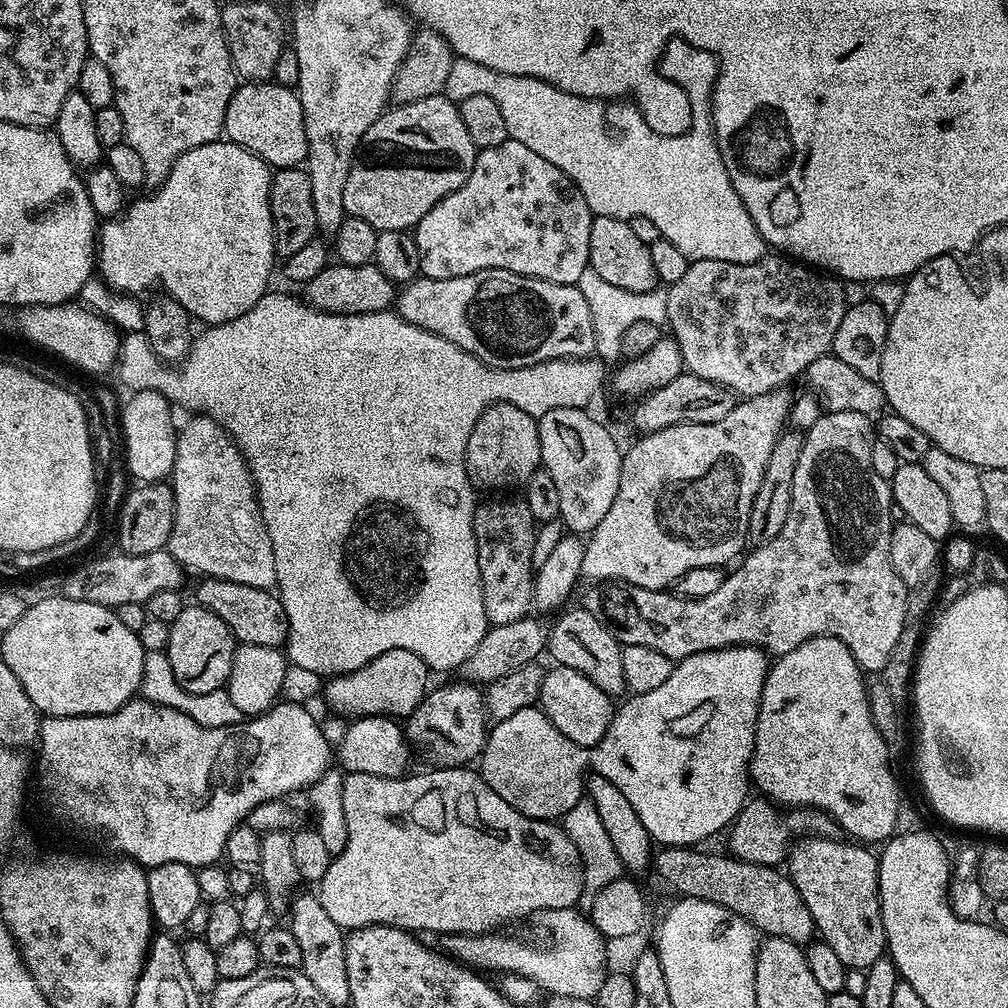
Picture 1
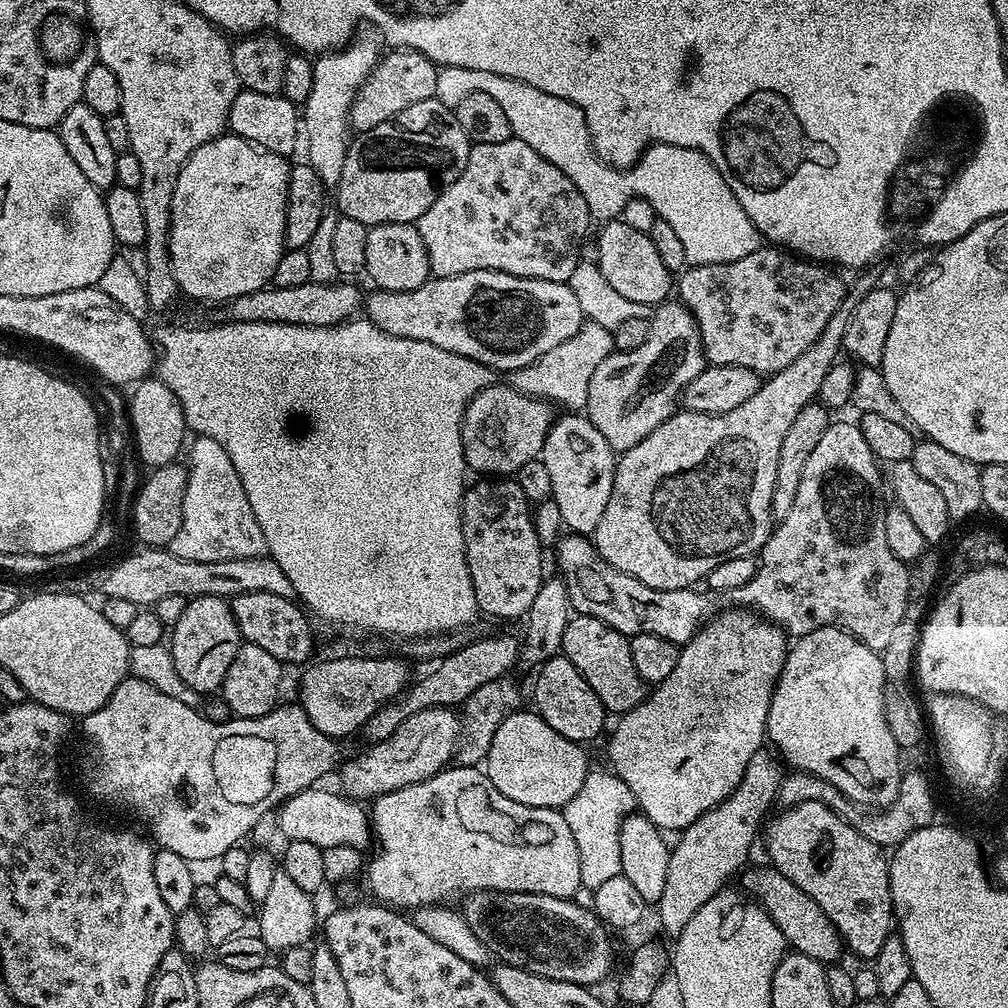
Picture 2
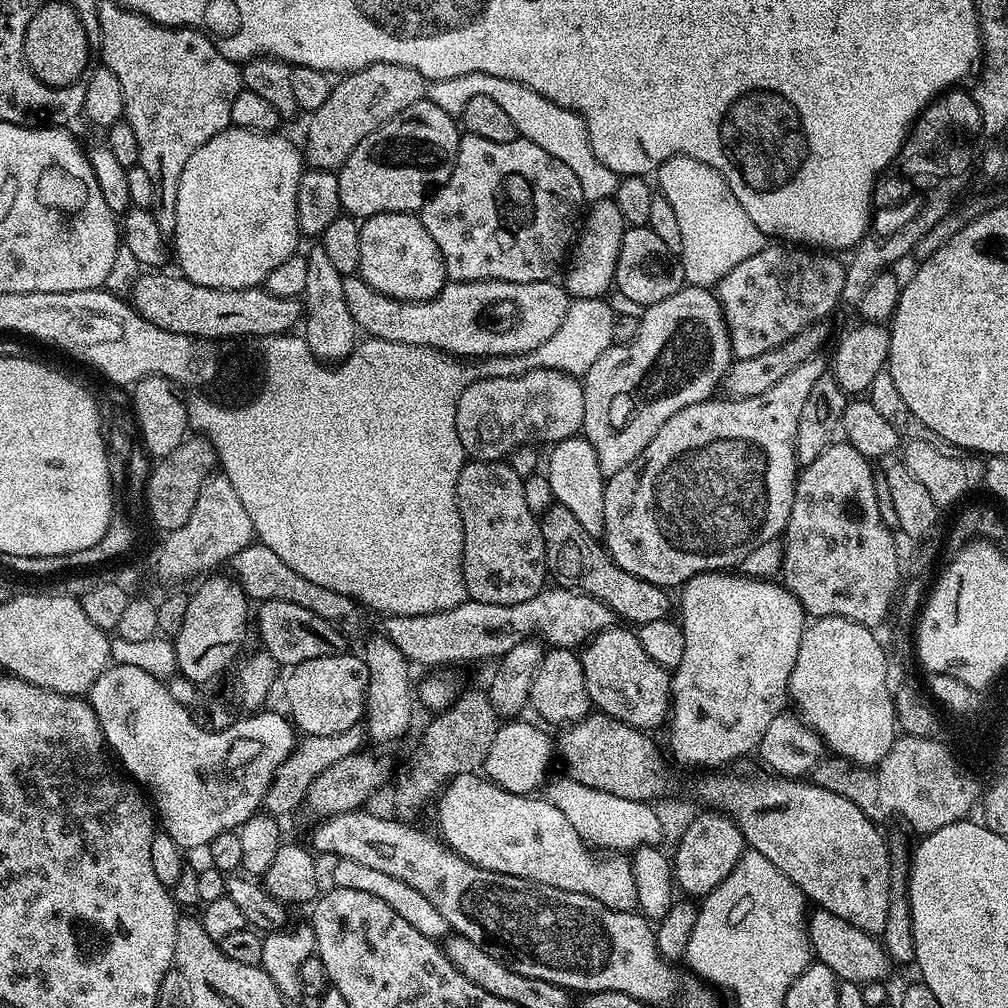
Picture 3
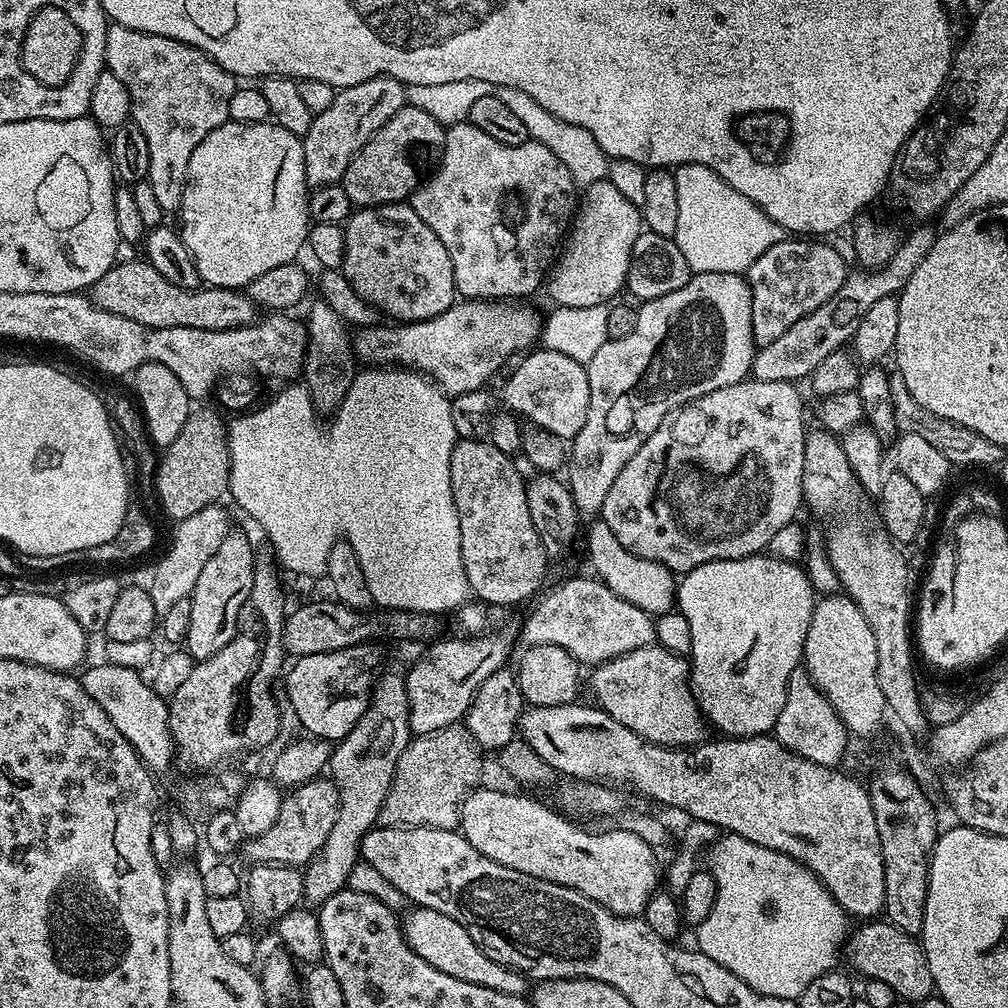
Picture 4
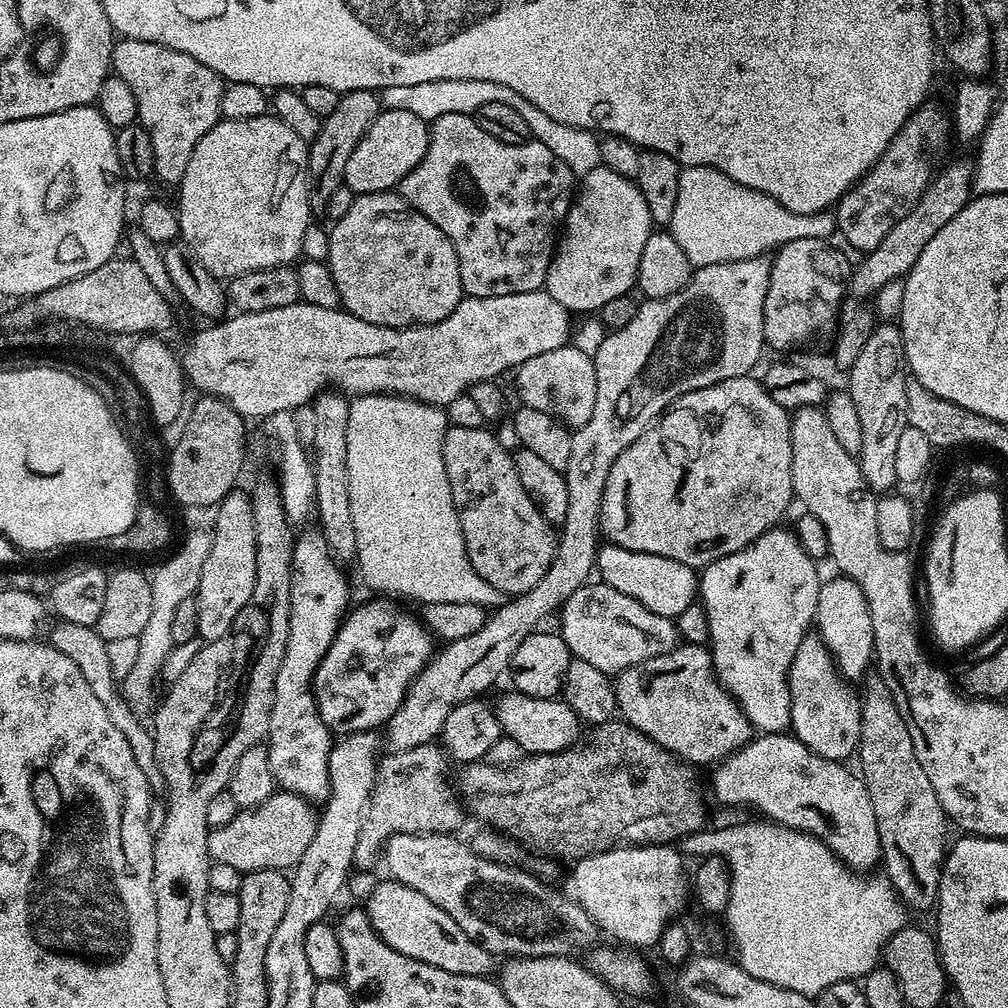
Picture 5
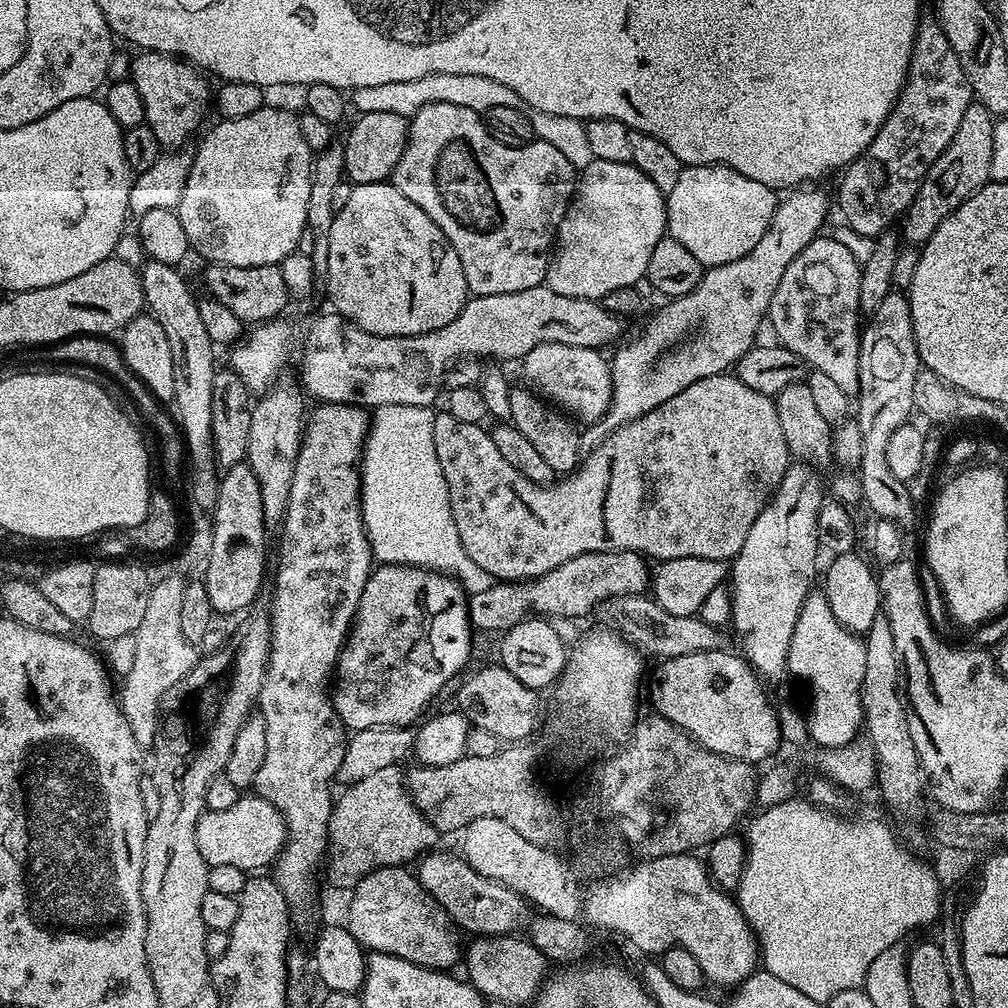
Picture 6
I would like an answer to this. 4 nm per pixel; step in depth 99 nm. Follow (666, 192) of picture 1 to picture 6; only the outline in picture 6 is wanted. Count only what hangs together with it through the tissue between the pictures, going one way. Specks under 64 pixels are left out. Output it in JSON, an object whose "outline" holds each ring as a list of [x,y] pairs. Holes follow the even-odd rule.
{"outline":[[[426,74],[422,78],[414,78],[410,82],[386,82],[386,86],[362,86],[355,89],[350,96],[351,107],[356,108],[357,113],[383,110],[385,114],[402,114],[409,118],[418,110],[422,110],[422,106],[430,106],[434,102],[454,102],[454,106],[466,106],[466,110],[474,110],[481,114],[490,110],[490,106],[511,106],[513,110],[528,113],[530,126],[534,126],[535,139],[550,142],[550,146],[555,146],[566,157],[566,162],[570,162],[578,170],[583,170],[594,159],[585,121],[562,118],[562,114],[542,114],[542,110],[534,110],[529,108],[526,102],[522,102],[522,98],[518,98],[518,94],[514,94],[514,90],[510,90],[510,86],[506,86],[502,82],[494,82],[494,78],[482,78],[482,74]],[[698,164],[681,167],[674,190],[666,193],[666,203],[667,235],[682,242],[705,269],[710,269],[734,262],[758,246],[758,238],[766,234],[774,218],[778,196],[762,182],[754,182],[754,178],[746,178],[724,164]]]}

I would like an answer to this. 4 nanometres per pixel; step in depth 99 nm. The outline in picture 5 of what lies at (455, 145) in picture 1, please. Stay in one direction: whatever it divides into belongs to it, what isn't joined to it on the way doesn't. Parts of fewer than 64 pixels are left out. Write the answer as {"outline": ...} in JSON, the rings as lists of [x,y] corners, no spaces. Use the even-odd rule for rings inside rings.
{"outline":[[[384,108],[374,122],[370,122],[358,146],[354,146],[346,161],[343,184],[358,196],[399,189],[402,178],[418,167],[426,154],[429,127],[429,121],[418,118],[418,114],[410,114],[410,110]]]}

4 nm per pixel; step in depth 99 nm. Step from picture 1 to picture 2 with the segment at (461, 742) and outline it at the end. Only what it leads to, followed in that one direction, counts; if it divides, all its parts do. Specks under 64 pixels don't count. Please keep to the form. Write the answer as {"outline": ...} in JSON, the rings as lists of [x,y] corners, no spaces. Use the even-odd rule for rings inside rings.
{"outline":[[[451,707],[422,709],[416,714],[407,717],[404,722],[385,741],[373,743],[361,756],[353,760],[345,759],[339,769],[340,780],[344,783],[343,795],[357,801],[368,802],[373,798],[381,796],[386,792],[393,792],[406,786],[420,784],[429,780],[434,774],[443,772],[445,768],[453,763],[458,752],[458,745],[462,739],[462,724],[457,713]]]}

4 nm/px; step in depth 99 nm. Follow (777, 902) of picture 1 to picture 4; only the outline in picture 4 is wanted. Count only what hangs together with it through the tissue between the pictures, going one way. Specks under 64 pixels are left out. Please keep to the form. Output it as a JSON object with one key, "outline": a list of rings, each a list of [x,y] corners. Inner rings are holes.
{"outline":[[[864,922],[846,941],[846,960],[853,964],[868,980],[886,982],[901,1001],[919,1002],[933,995],[930,966],[917,937],[908,936],[887,922]]]}

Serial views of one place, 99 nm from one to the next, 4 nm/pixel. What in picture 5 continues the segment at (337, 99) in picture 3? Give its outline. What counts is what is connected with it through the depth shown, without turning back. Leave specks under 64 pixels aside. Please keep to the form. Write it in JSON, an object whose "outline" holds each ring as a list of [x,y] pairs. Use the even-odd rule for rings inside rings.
{"outline":[[[358,90],[343,93],[333,112],[321,119],[318,134],[310,141],[308,150],[308,201],[313,213],[323,213],[326,202],[330,202],[334,190],[338,190],[338,186],[343,184],[346,161],[354,151],[354,146],[358,146],[362,134],[366,134],[370,122],[374,122],[380,111],[382,105],[375,91]]]}

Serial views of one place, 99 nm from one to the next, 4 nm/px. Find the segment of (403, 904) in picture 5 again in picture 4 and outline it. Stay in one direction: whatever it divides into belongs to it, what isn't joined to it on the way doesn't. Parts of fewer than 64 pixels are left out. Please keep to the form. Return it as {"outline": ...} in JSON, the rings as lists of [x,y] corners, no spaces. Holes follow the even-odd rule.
{"outline":[[[423,906],[411,910],[413,912],[402,920],[404,940],[419,956],[426,958],[430,966],[442,970],[442,974],[450,974],[450,978],[462,978],[462,982],[486,986],[486,990],[498,990],[511,996],[524,996],[529,991],[530,984],[524,973],[483,952],[457,920],[446,918],[446,914]]]}

